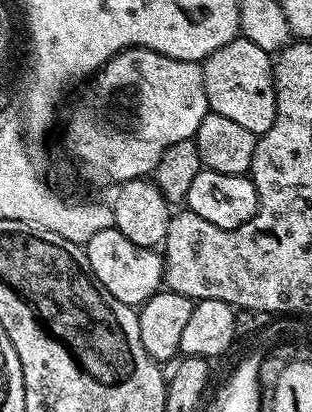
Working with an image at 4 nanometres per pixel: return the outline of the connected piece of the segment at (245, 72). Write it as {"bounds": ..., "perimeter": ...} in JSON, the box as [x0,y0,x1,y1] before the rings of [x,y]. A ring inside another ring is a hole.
{"bounds":[202,38,277,138],"perimeter":[[[236,38],[225,46],[214,49],[202,61],[202,65],[208,109],[237,122],[256,138],[263,136],[265,130],[273,126],[277,114],[272,53],[261,50],[261,46],[256,46],[253,42]]]}

